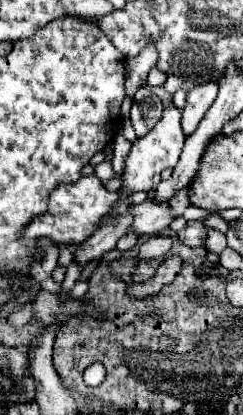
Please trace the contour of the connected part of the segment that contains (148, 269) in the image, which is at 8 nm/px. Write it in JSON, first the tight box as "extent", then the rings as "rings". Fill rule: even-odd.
{"extent":[132,258,156,282],"rings":[[[138,258],[138,264],[136,264],[136,270],[134,270],[134,274],[132,274],[132,282],[142,282],[142,280],[148,280],[150,276],[152,276],[152,272],[154,272],[156,268],[152,268],[148,262],[142,262],[140,258]]]}

